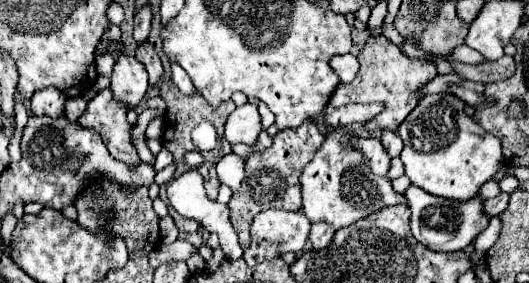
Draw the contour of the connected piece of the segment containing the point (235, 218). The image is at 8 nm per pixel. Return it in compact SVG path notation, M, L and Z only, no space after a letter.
M312 119L304 121L298 129L284 129L278 131L274 137L272 147L264 151L254 151L244 159L244 171L246 177L238 191L234 191L228 207L230 207L230 221L238 233L238 241L242 249L250 245L250 223L252 217L264 209L286 209L286 211L298 211L300 209L300 183L298 177L306 163L310 163L312 155L320 149L324 141L324 135L318 131L318 127L312 123Z

